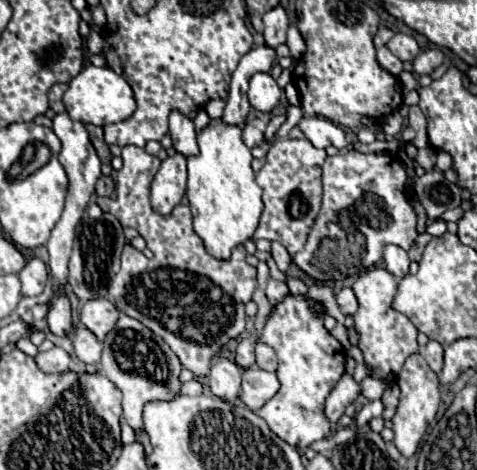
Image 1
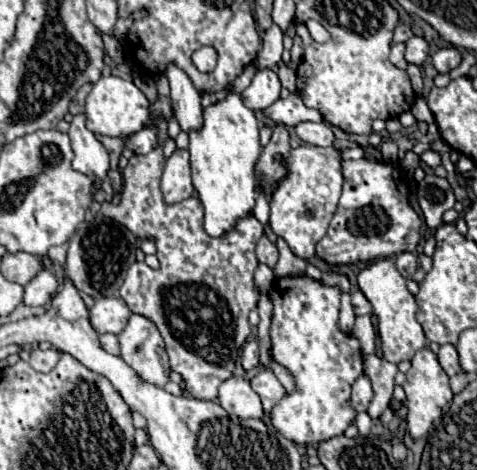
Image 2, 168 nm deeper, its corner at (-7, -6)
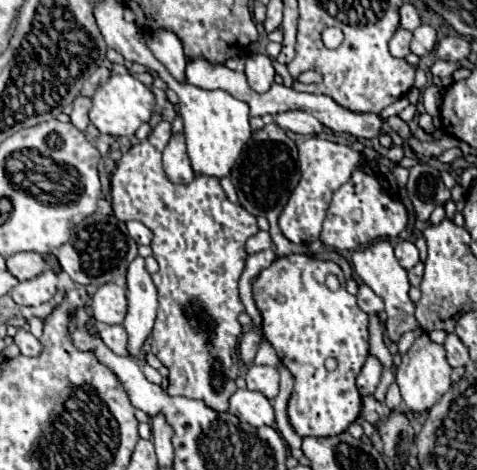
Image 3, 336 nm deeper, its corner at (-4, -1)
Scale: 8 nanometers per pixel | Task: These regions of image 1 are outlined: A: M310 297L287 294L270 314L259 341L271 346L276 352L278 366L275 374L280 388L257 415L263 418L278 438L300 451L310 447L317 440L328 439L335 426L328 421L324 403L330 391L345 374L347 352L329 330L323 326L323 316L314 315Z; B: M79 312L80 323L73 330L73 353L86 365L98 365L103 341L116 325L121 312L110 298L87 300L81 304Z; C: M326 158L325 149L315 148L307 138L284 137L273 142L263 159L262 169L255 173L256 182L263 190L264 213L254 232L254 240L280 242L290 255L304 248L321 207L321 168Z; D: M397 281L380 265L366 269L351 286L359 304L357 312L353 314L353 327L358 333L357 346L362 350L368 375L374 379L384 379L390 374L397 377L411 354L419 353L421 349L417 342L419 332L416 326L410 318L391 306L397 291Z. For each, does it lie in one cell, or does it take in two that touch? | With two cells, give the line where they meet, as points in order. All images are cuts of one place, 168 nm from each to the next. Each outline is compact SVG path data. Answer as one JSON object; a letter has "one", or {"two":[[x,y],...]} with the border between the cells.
{"A":"one","B":{"two":[[80,322],[91,332],[102,343]]},"C":"one","D":"one"}

